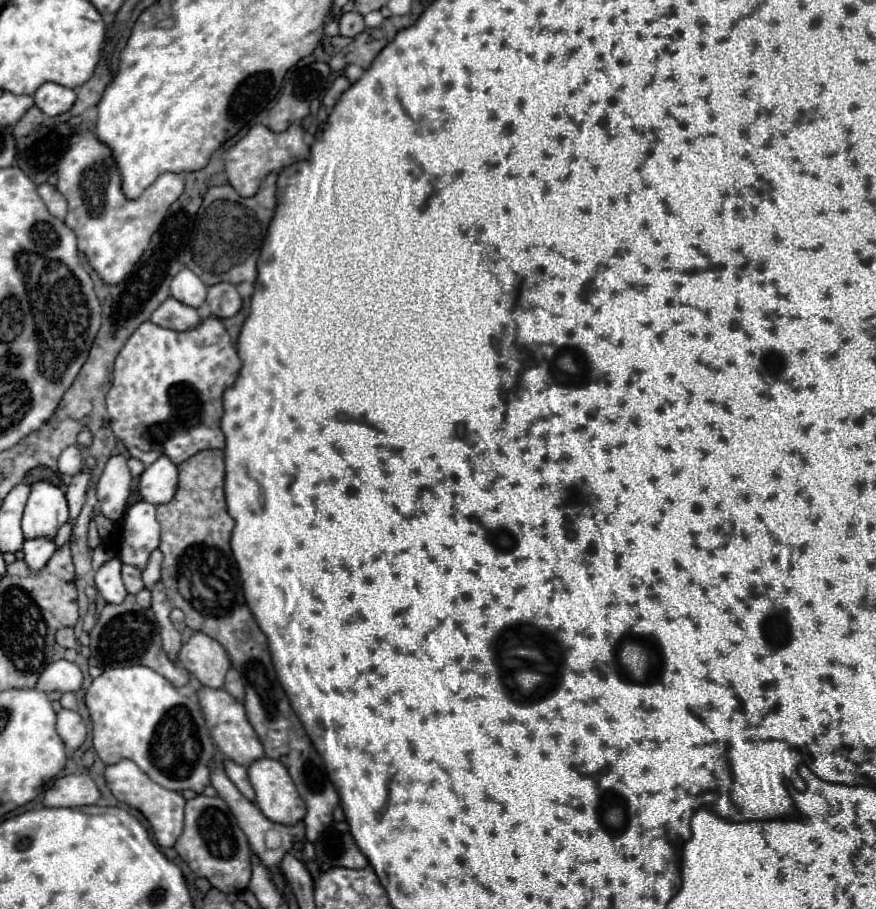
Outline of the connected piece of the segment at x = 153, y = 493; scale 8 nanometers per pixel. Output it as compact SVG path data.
M160 455L140 475L140 495L152 505L168 503L178 487L178 467L168 455Z

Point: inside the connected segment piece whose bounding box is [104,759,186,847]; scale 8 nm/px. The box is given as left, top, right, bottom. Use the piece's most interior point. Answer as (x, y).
(164, 809)

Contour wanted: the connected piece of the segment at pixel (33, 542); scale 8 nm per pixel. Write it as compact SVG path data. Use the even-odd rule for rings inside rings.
M28 539L26 543L24 543L24 561L26 561L26 565L28 565L28 569L30 569L30 573L40 573L44 567L46 567L46 563L50 561L50 557L54 555L54 551L56 551L56 545L54 545L54 541L50 541L50 543L46 543L46 539Z

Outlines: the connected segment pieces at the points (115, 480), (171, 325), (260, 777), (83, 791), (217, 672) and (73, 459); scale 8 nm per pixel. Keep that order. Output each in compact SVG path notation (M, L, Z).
M112 455L96 485L102 515L108 519L120 519L130 497L130 487L132 475L128 469L128 459L124 455Z
M168 297L152 315L150 319L152 323L166 327L166 329L174 329L174 331L188 331L200 325L202 317L198 315L198 309L188 307L180 301L176 301L174 297Z
M270 757L256 759L248 767L248 777L256 791L256 805L264 817L282 825L294 825L304 819L306 803L280 761Z
M64 775L44 795L46 807L82 807L94 805L100 799L100 791L90 775Z
M196 631L188 643L182 645L178 661L206 687L222 687L230 667L230 659L224 647L200 631Z
M70 445L68 449L62 451L60 459L58 459L58 471L66 473L66 475L78 475L84 467L82 461L82 451L76 445Z

